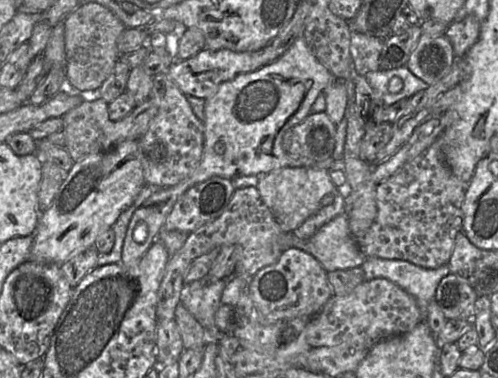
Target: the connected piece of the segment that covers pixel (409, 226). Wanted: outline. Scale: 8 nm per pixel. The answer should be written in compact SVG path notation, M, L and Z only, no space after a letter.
M441 136L413 160L402 166L392 176L377 185L377 217L357 244L365 258L397 259L415 265L436 269L448 264L456 236L463 231L463 203L467 185L451 170L442 149Z

